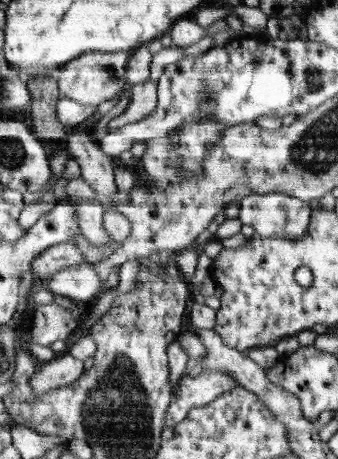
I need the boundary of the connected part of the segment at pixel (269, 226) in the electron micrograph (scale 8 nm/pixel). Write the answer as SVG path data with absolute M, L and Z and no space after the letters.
M282 193L250 194L241 203L238 219L243 224L253 226L256 234L262 237L301 238L310 226L311 206L309 203Z

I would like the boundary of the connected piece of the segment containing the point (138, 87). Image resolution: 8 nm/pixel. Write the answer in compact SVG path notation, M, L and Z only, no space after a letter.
M148 77L144 82L131 85L129 90L129 103L122 114L112 118L108 128L120 129L126 125L134 124L156 111L157 82Z

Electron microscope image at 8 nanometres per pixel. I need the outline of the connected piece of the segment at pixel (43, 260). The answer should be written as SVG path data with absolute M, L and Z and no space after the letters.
M61 243L40 253L32 261L32 274L38 280L49 279L55 272L76 265L84 265L84 256L73 243Z

